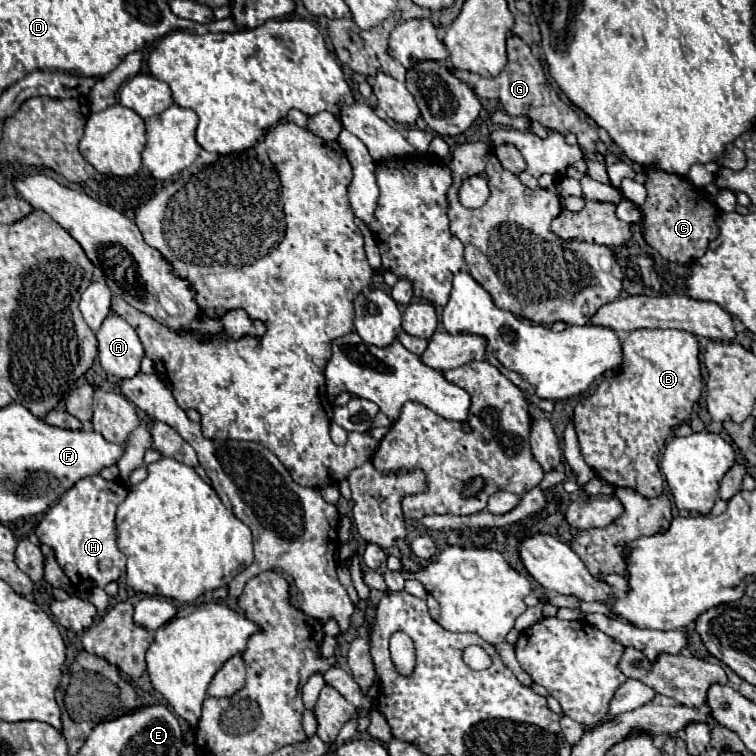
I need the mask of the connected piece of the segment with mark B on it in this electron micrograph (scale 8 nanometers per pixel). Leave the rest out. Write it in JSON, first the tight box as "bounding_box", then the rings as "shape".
{"bounding_box":[574,329,702,497],"shape":[[[636,329],[622,343],[622,371],[606,375],[592,395],[582,399],[574,409],[574,423],[580,453],[600,479],[614,487],[632,487],[644,497],[658,497],[664,489],[658,457],[674,425],[690,419],[694,403],[702,393],[702,375],[698,359],[698,341],[692,333],[680,329]]]}

